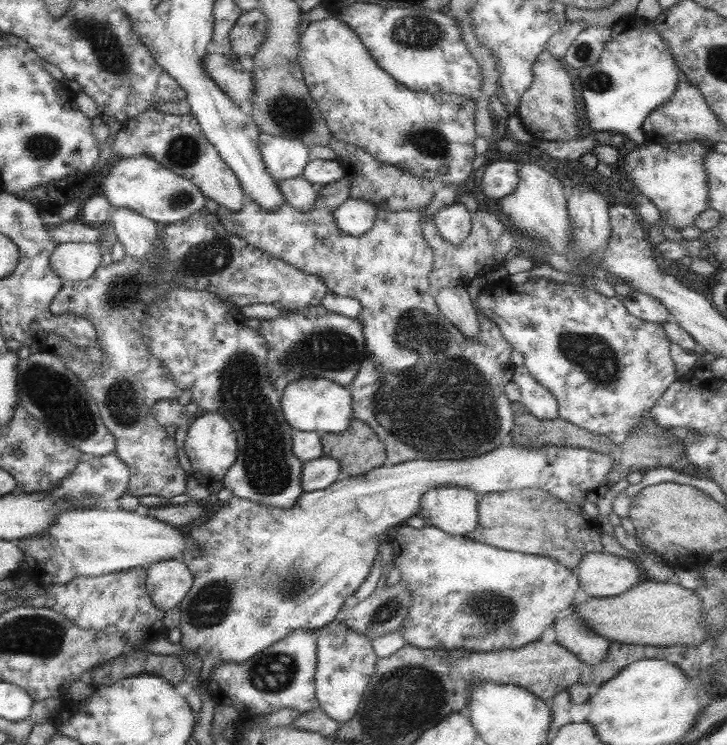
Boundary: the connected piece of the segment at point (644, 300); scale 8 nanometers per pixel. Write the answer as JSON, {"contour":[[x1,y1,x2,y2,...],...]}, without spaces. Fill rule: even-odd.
{"contour":[[629,290,621,298,621,302,631,316,641,318,645,322,665,324,667,318,669,318,669,310,659,300,653,300,651,296,645,296,645,294,639,294,637,290]]}

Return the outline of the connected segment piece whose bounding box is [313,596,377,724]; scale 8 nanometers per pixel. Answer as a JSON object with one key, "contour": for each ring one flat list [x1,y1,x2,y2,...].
{"contour":[[355,596,345,598,343,608,339,614,323,628,315,630,315,648,317,648,317,668,315,668,315,702,319,710,323,710,331,720,337,724,345,724,353,718,353,714,359,708,361,698,365,696,365,686,375,670,375,654,371,648,371,642,367,642,361,634,351,632,343,618,345,618,345,608,355,606,357,600]]}

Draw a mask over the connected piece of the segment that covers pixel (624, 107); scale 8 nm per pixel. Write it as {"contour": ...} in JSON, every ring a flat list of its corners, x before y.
{"contour":[[627,24,607,38,601,56,595,64,579,70,581,80,581,102,585,134,595,136,597,132,621,134,629,146,641,146,645,118,663,106,679,86,677,64,669,52,669,46,661,40,655,28,631,28]]}

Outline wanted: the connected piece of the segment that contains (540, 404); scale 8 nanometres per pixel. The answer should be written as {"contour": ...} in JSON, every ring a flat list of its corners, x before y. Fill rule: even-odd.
{"contour":[[525,366,513,368,513,378,511,382,517,384,519,388,519,404,537,420,555,420,559,418,557,414,557,400,553,394,543,388,529,372]]}

